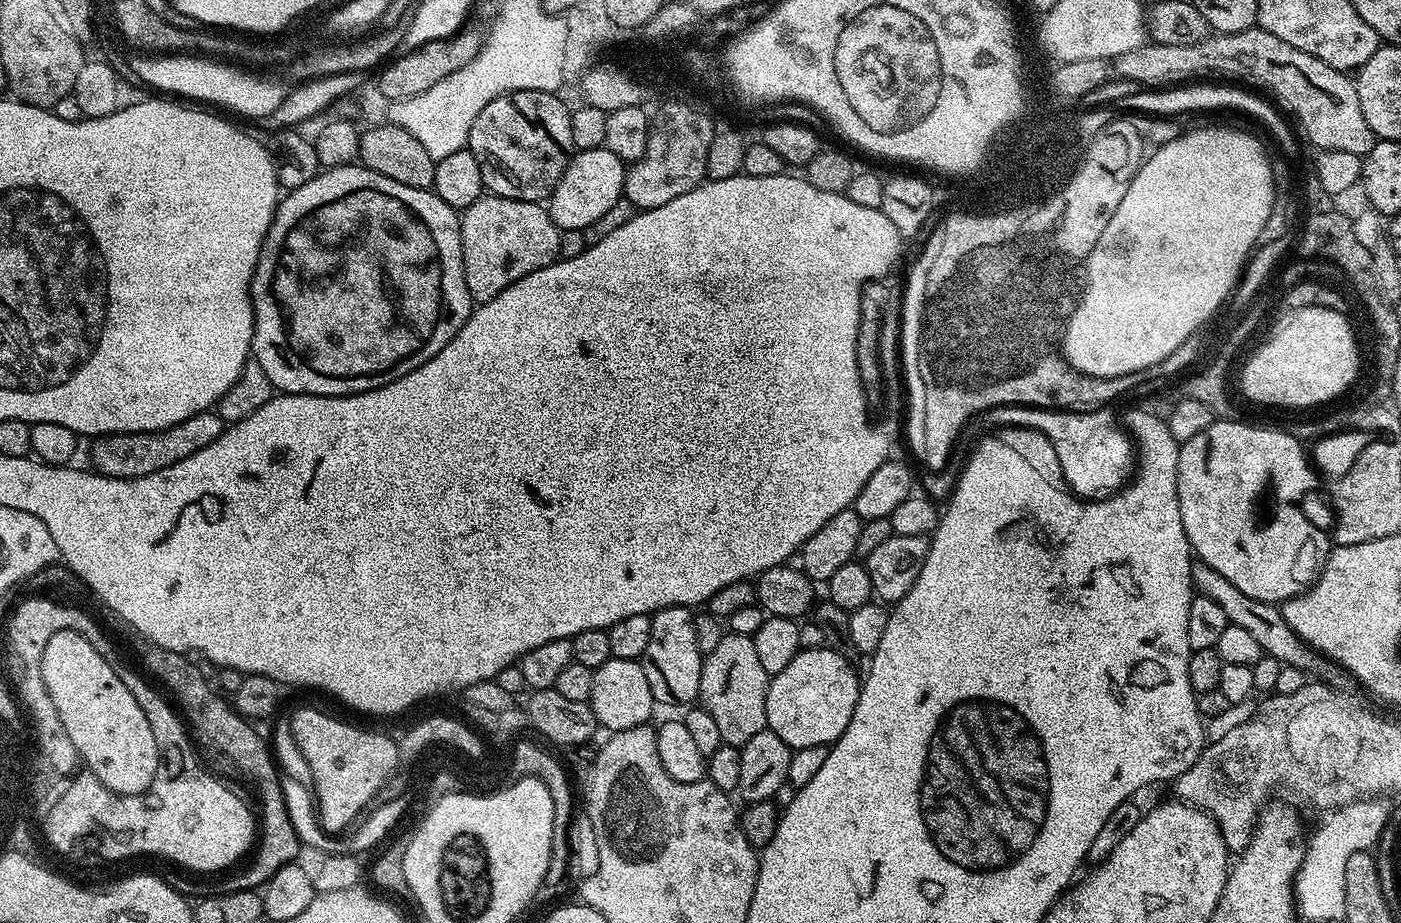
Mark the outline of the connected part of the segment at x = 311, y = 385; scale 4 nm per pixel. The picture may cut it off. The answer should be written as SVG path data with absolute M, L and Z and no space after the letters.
M356 162L338 165L336 168L324 168L314 178L310 178L306 186L291 189L277 203L276 213L272 215L272 225L264 236L256 263L256 274L252 278L254 330L251 355L262 366L262 370L266 370L266 378L270 378L273 389L281 393L353 396L355 392L382 388L385 384L402 378L402 374L410 374L410 370L434 358L434 354L438 354L438 350L442 350L442 346L446 346L446 342L450 342L450 338L454 338L454 334L462 330L473 307L474 301L466 286L460 241L460 216L457 209L442 202L442 198L438 198L435 191L403 185L402 182L384 177Z

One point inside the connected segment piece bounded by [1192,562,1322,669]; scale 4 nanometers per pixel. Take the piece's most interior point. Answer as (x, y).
(1272, 632)

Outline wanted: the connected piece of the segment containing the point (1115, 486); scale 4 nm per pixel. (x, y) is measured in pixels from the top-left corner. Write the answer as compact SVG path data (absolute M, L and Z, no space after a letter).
M1005 405L1004 422L1016 428L1034 428L1038 426L1048 438L1060 466L1060 470L1068 482L1067 487L1081 499L1104 499L1119 491L1133 475L1136 465L1136 455L1131 437L1121 427L1109 409L1092 409L1082 412L1079 410L1057 410L1030 408L1028 405Z

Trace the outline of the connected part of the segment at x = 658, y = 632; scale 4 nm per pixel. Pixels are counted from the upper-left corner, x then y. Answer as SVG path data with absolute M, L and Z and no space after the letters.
M688 606L663 608L651 613L650 642L644 651L642 663L646 670L646 682L650 682L652 699L657 705L688 706L699 697L700 671L704 662L698 639L695 638L693 617L693 609Z

